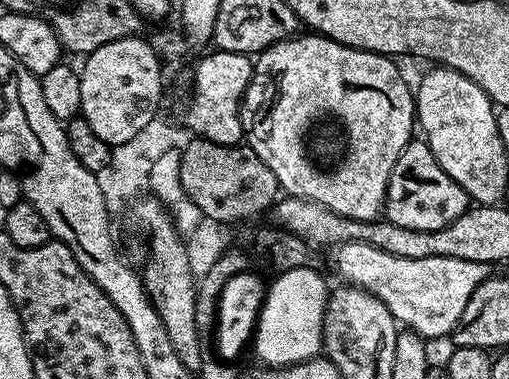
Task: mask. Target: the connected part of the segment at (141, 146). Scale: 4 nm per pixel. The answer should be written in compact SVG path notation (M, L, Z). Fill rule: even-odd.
M156 116L149 124L145 124L132 140L112 147L110 163L95 174L97 186L106 200L107 210L112 214L118 214L119 211L122 213L129 201L142 195L148 189L153 163L171 149L182 151L194 139L195 135L186 125L177 126L163 119L163 116Z

